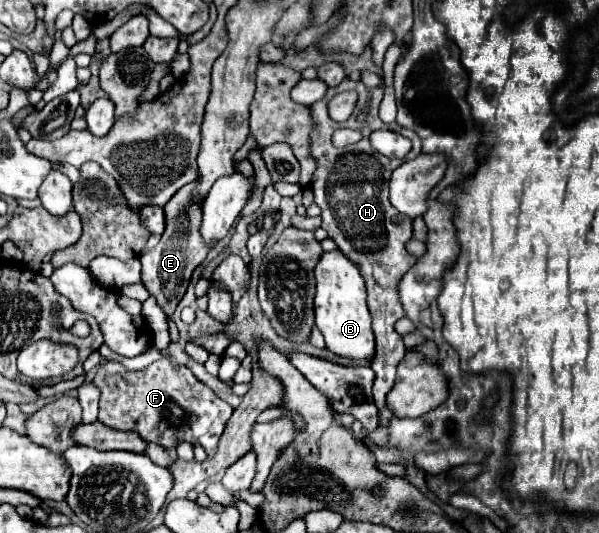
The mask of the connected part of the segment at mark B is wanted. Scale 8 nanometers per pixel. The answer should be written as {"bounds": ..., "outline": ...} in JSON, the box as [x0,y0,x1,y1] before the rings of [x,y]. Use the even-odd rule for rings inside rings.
{"bounds":[315,250,375,360],"outline":[[[339,250],[325,252],[315,266],[317,294],[315,294],[315,324],[325,336],[325,346],[337,356],[353,360],[373,360],[375,336],[371,328],[371,314],[367,308],[367,290],[357,266],[351,266]]]}

